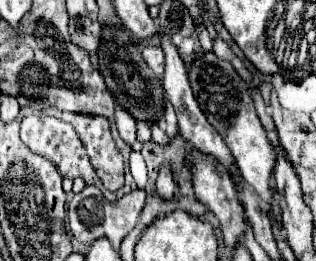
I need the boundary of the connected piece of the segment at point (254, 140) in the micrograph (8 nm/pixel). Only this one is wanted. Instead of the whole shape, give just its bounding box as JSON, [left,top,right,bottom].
[188,52,276,206]

